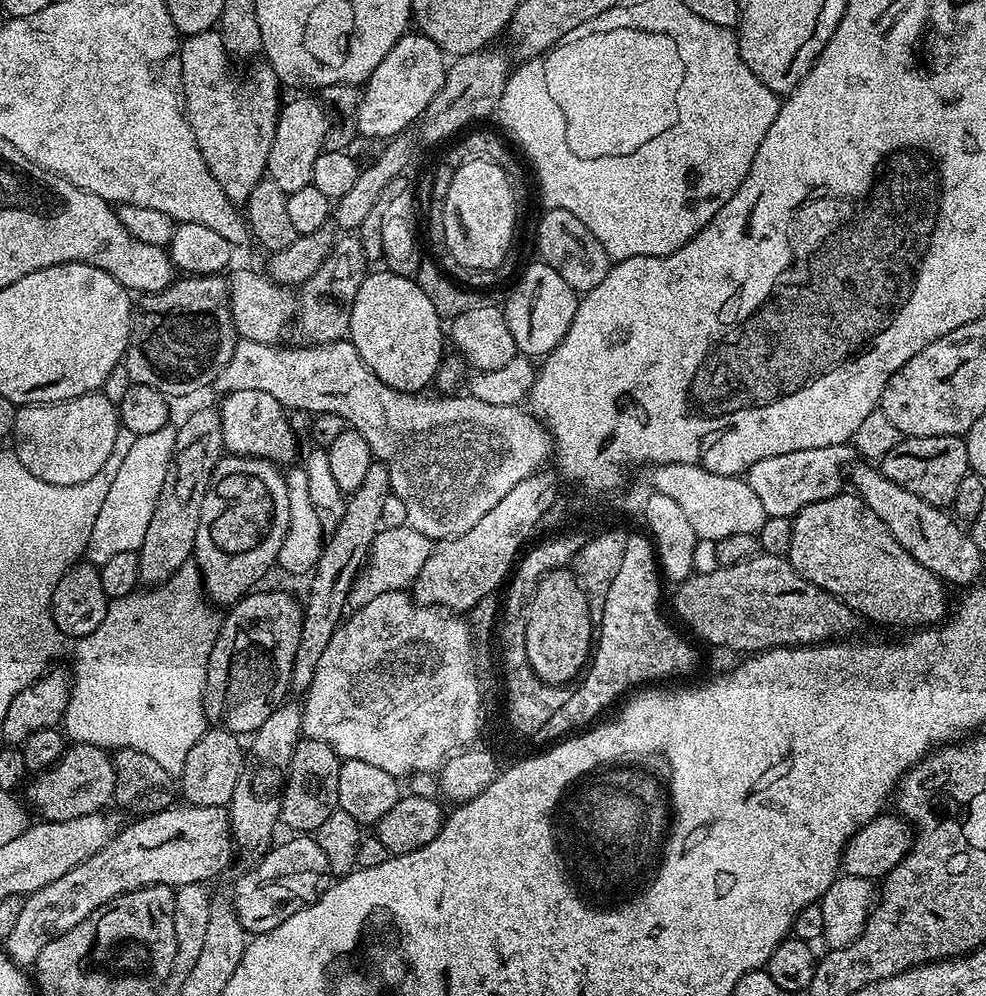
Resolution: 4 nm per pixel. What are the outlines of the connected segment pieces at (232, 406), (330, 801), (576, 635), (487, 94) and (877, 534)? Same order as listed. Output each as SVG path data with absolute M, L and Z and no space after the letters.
M234 390L223 397L218 404L222 438L224 439L225 453L234 456L253 456L259 460L269 460L277 466L291 465L296 456L296 436L292 424L288 421L288 412L266 390Z
M302 738L290 758L288 775L284 777L284 794L280 797L283 827L296 834L312 834L338 808L338 770L342 761L326 742Z
M571 571L549 572L547 576L541 578L540 585L537 586L526 627L526 653L534 674L544 683L567 685L570 682L567 680L575 681L581 675L582 669L589 663L593 648L594 618L590 614L583 584Z
M487 48L471 52L457 57L447 67L442 89L430 100L430 105L426 106L417 121L416 131L418 130L422 141L436 144L452 135L455 137L460 131L467 129L470 126L468 124L495 113L508 82L510 67L508 68L504 55L492 51L493 49Z
M842 490L836 496L822 498L822 502L808 504L791 517L792 533L788 536L786 559L796 573L814 586L837 596L853 612L880 624L912 624L908 626L936 626L949 615L948 592L945 581L935 576L922 562L911 556L894 534L886 530L882 518L866 506L855 491Z

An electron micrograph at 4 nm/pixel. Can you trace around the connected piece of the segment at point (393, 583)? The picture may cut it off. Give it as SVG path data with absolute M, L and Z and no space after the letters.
M411 526L381 527L373 540L370 559L364 564L349 591L349 605L353 609L361 608L366 606L366 602L374 602L378 594L411 589L418 578L418 570L426 566L426 558L430 558L433 547L432 539Z

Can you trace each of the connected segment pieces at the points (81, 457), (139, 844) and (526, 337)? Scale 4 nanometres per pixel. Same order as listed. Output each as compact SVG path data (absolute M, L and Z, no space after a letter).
M100 390L53 404L26 404L16 410L14 451L22 466L26 466L34 478L42 478L42 482L50 482L54 486L78 486L78 482L94 478L94 474L106 466L106 458L110 450L114 450L114 438L118 438L121 427L117 405L112 404L110 398L106 398Z
M169 806L160 812L150 812L141 815L133 824L125 823L116 836L98 850L86 862L74 866L62 878L50 882L50 886L42 886L42 890L33 892L30 896L23 897L24 905L14 930L10 930L6 941L8 957L15 964L21 966L35 965L38 954L42 954L42 946L78 926L98 906L106 906L114 898L118 898L127 892L133 892L139 888L145 888L151 884L164 884L173 890L187 884L204 884L212 880L232 860L234 853L234 841L232 839L232 826L228 822L228 814L224 808L218 806L183 806L176 808Z
M543 262L535 263L521 274L516 289L502 304L502 311L506 326L510 326L510 334L514 334L517 353L529 358L543 358L552 353L562 338L566 338L566 330L570 330L570 322L574 322L580 300L578 293L566 286L558 270Z

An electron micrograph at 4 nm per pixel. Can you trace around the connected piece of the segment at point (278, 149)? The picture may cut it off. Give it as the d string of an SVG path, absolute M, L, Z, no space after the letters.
M296 94L292 101L285 103L280 110L280 117L274 130L274 142L270 142L270 158L268 159L267 179L272 180L283 192L302 190L302 186L312 183L314 162L318 162L318 154L324 151L324 140L330 131L329 113L324 113L325 105L319 99L311 100L311 95Z

